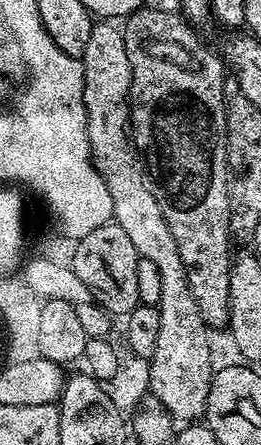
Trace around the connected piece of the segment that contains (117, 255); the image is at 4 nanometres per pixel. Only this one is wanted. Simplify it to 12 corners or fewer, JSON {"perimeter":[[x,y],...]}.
{"perimeter":[[96,227],[72,268],[111,315],[132,312],[139,256],[124,227]]}

